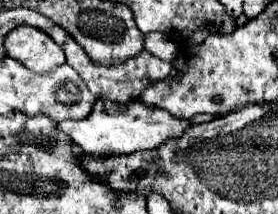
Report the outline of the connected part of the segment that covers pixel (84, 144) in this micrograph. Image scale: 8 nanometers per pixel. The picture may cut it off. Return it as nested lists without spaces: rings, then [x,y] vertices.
[[[98,99],[92,107],[92,113],[86,119],[58,123],[56,129],[66,133],[72,139],[72,143],[78,145],[84,153],[106,157],[106,155],[134,153],[138,149],[154,149],[170,137],[180,137],[188,125],[190,125],[188,121],[176,119],[160,107],[144,105],[138,99],[130,103],[110,103],[110,101]]]

